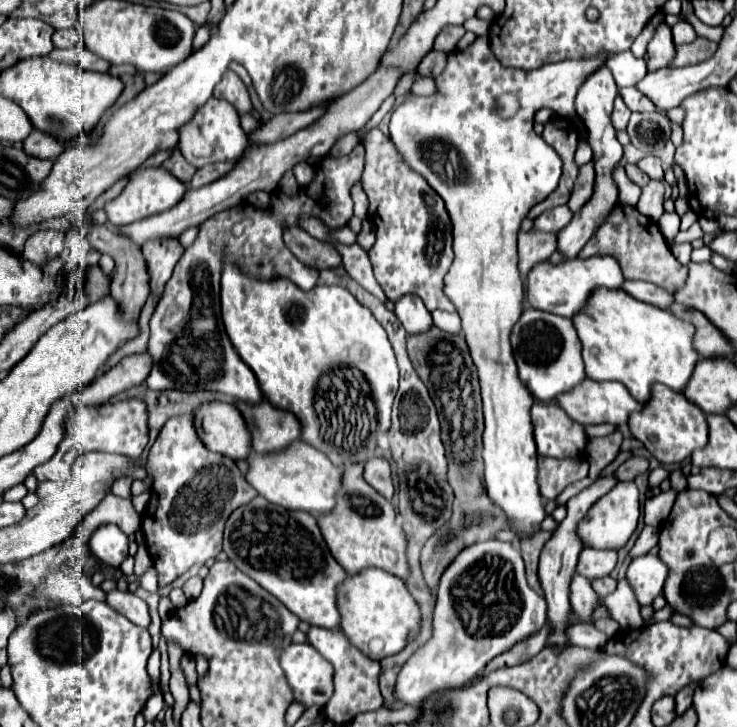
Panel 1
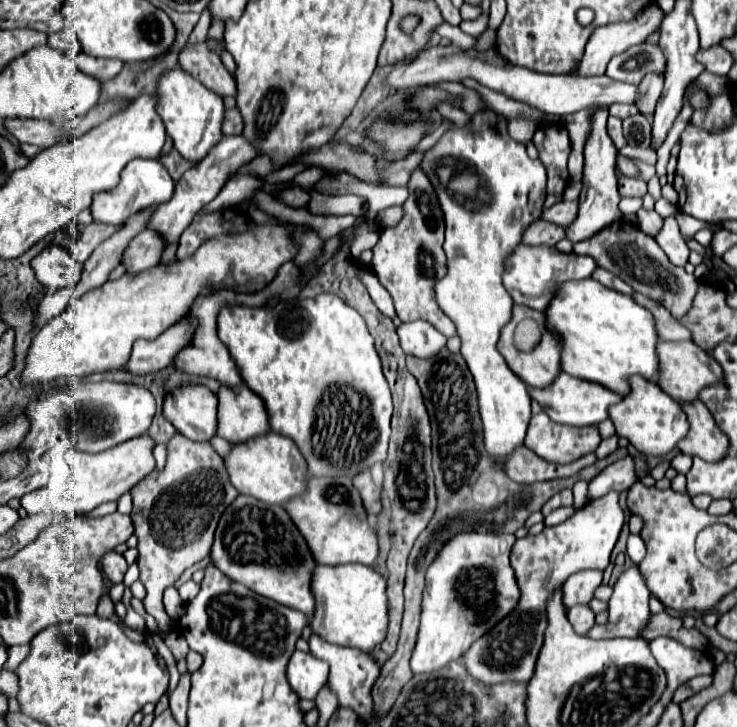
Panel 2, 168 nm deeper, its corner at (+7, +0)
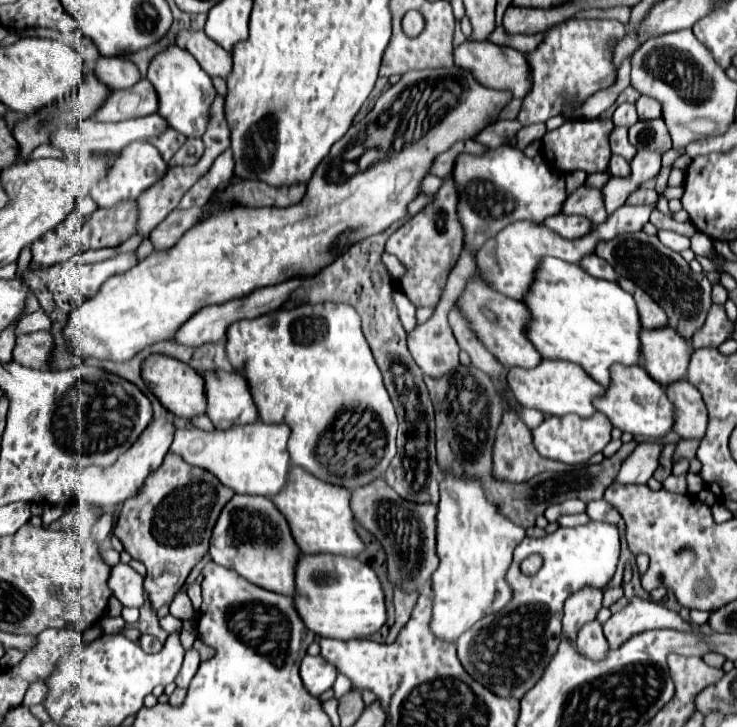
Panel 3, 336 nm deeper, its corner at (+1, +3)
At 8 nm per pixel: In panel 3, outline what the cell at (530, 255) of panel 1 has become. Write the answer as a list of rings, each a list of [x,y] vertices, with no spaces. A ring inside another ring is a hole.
[[[559,213],[555,217],[547,217],[543,223],[565,239],[585,237],[593,229],[593,223],[583,215],[563,215],[563,213]]]

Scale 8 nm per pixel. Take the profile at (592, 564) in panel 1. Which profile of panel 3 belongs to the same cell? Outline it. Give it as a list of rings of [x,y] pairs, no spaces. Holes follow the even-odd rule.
[[[583,589],[571,595],[565,603],[565,617],[563,617],[563,637],[575,641],[579,627],[593,621],[601,609],[603,593],[595,589]]]

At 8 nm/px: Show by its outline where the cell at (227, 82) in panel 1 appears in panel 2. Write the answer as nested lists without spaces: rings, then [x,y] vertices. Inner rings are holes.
[[[203,42],[185,46],[179,52],[179,66],[211,92],[223,98],[237,96],[235,78],[227,72],[227,68],[223,66],[221,58],[217,58],[217,54],[209,54],[209,50],[205,50]]]

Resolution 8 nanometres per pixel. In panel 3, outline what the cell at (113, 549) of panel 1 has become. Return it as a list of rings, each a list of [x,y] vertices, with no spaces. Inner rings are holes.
[[[119,563],[111,569],[109,587],[123,607],[141,607],[145,601],[143,577],[129,565]]]

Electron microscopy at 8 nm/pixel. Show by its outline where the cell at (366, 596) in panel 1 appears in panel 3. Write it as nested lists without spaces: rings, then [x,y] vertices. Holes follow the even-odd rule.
[[[299,555],[295,565],[293,607],[305,627],[319,637],[359,639],[377,633],[385,625],[385,599],[375,571],[355,557]]]

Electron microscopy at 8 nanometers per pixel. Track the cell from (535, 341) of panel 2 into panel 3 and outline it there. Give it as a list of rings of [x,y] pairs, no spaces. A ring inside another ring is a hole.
[[[469,277],[467,285],[463,289],[463,293],[457,299],[457,307],[459,311],[467,317],[467,321],[471,323],[471,331],[475,331],[477,339],[485,345],[485,349],[489,353],[493,353],[507,369],[509,367],[535,367],[539,363],[539,353],[535,351],[535,347],[531,345],[531,341],[525,337],[525,329],[529,323],[529,311],[525,309],[525,305],[521,301],[509,299],[497,291],[493,291],[489,285],[485,285],[483,281]],[[483,311],[491,311],[495,315],[495,321],[491,321],[489,317],[485,317]]]

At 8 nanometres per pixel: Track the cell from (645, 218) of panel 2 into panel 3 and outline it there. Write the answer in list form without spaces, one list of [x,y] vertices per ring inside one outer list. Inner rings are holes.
[[[659,231],[659,241],[663,245],[667,245],[669,249],[673,249],[675,253],[681,253],[685,249],[689,249],[689,237],[683,237],[679,233],[673,233],[673,231]]]

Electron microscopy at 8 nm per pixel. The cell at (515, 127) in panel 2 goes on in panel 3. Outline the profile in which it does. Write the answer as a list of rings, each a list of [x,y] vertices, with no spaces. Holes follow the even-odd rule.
[[[567,19],[565,23],[549,27],[545,33],[545,41],[533,53],[525,55],[533,69],[533,89],[523,99],[519,121],[523,125],[533,125],[537,121],[545,123],[547,119],[561,115],[565,105],[583,103],[595,91],[611,87],[617,81],[617,67],[613,63],[613,41],[621,39],[623,39],[623,23],[615,19]]]

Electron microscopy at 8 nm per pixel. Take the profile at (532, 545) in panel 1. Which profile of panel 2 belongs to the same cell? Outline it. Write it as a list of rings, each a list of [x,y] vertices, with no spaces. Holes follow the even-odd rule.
[[[611,490],[609,494],[591,500],[581,510],[575,510],[575,514],[559,526],[545,526],[537,536],[527,534],[515,542],[511,550],[511,566],[521,590],[521,602],[517,604],[517,610],[509,614],[509,618],[501,620],[489,634],[485,634],[485,638],[479,638],[469,648],[469,654],[465,654],[463,664],[473,678],[489,684],[505,680],[531,680],[543,642],[545,598],[549,598],[549,590],[553,590],[553,586],[561,586],[577,570],[605,570],[623,524],[625,512],[619,504],[619,492]]]

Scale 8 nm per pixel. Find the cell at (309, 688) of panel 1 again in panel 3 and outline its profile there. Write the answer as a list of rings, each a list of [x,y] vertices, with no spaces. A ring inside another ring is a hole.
[[[311,655],[303,657],[301,679],[303,679],[303,685],[307,687],[307,691],[313,697],[319,697],[327,689],[331,689],[333,683],[335,683],[335,677],[337,677],[335,665],[331,665],[323,657],[319,657],[319,655],[317,657],[311,657]]]

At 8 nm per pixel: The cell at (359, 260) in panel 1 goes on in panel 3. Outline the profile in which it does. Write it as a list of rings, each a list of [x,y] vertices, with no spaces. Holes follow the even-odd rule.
[[[395,291],[395,305],[399,307],[399,317],[403,321],[405,331],[413,331],[417,327],[417,319],[415,319],[415,305],[401,293]]]

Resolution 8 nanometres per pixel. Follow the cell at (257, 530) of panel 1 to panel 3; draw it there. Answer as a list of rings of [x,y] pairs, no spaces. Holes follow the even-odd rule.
[[[233,495],[223,507],[211,535],[209,555],[217,565],[235,569],[247,581],[281,593],[293,595],[295,587],[295,563],[299,549],[291,537],[289,525],[271,499],[259,495]]]

